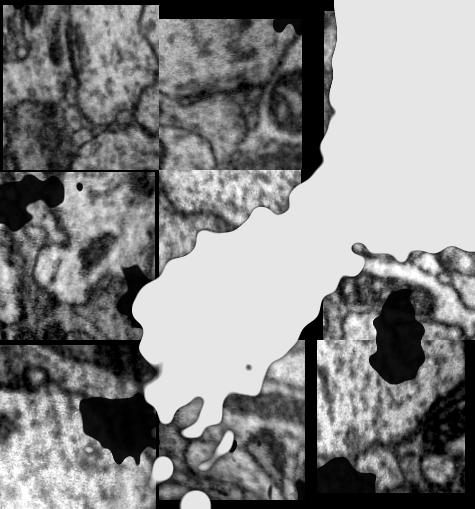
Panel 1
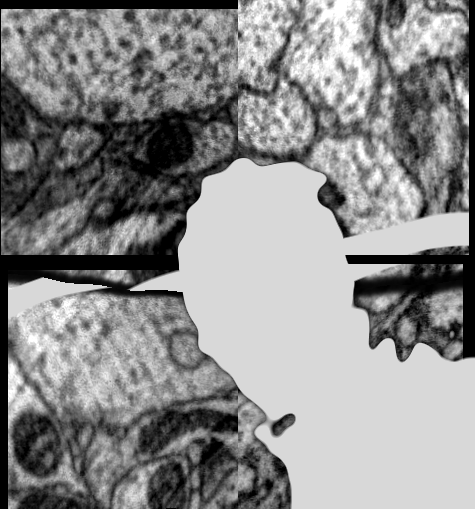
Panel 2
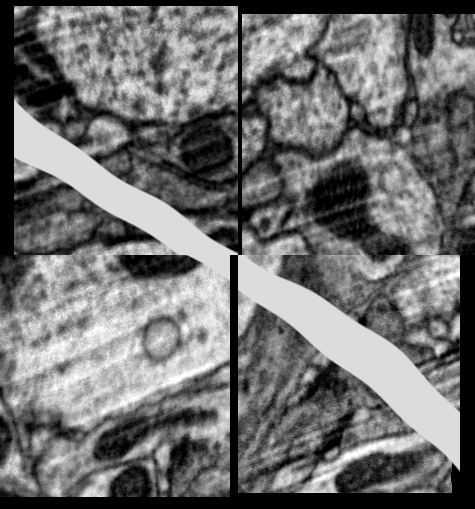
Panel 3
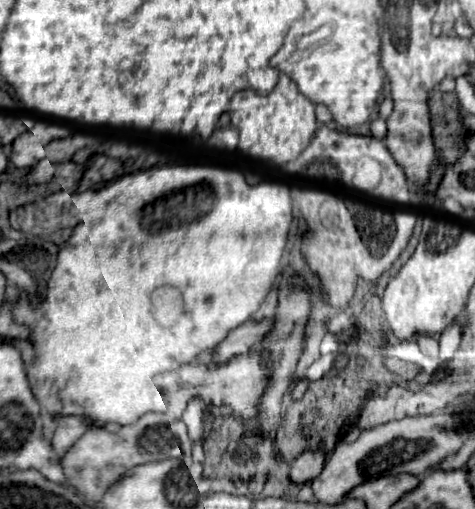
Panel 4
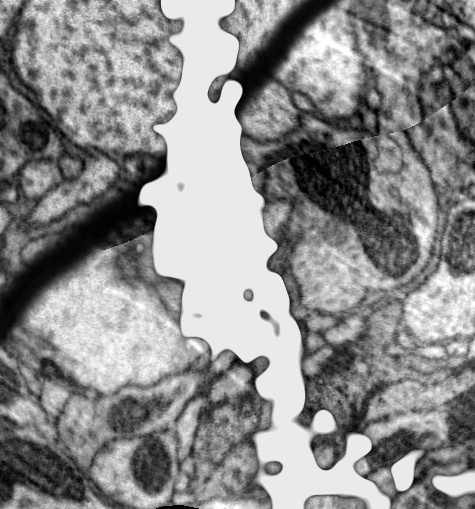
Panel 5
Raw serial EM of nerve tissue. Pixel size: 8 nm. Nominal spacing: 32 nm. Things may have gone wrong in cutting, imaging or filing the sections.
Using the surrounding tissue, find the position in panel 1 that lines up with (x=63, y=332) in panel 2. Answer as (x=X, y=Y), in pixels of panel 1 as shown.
(x=87, y=502)

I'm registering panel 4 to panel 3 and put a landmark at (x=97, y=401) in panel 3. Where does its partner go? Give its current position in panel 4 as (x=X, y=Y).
(x=132, y=394)

